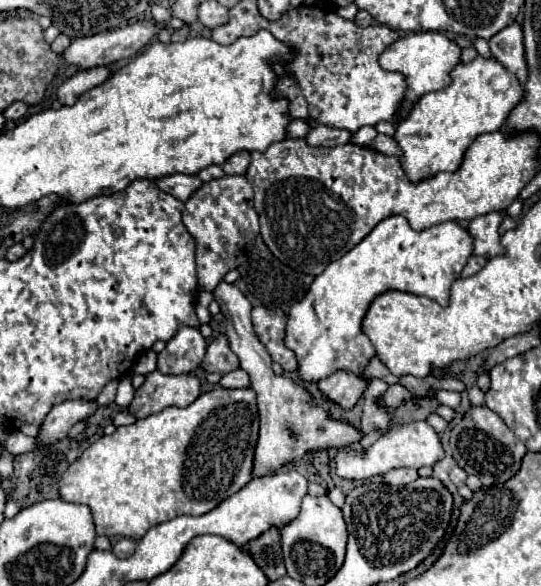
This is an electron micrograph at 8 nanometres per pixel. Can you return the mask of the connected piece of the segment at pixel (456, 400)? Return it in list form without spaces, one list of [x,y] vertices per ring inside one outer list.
[[[440,390],[440,392],[436,392],[434,398],[436,398],[440,404],[450,406],[450,408],[458,408],[458,404],[460,404],[460,394],[458,394],[458,392],[446,392],[446,390]]]

